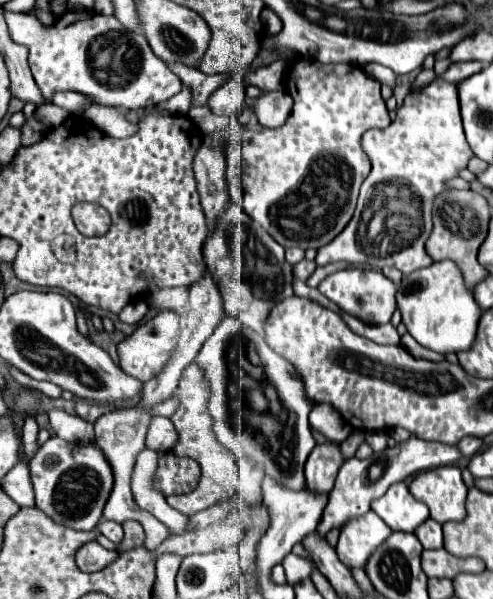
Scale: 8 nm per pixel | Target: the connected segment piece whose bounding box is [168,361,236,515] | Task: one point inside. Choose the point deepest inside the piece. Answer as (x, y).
(196, 440)

